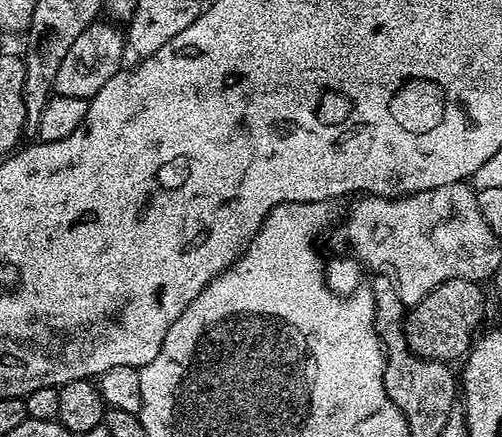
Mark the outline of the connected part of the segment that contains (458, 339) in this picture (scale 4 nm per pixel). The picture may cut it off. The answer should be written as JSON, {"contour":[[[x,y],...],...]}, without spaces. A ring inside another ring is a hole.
{"contour":[[[464,278],[447,280],[445,284],[435,286],[415,306],[410,307],[404,317],[404,330],[411,351],[419,358],[433,359],[435,362],[450,363],[457,358],[462,359],[475,341],[475,335],[473,334],[475,332],[477,334],[482,327],[481,322],[485,314],[485,298],[481,289],[483,288],[480,283]]]}

